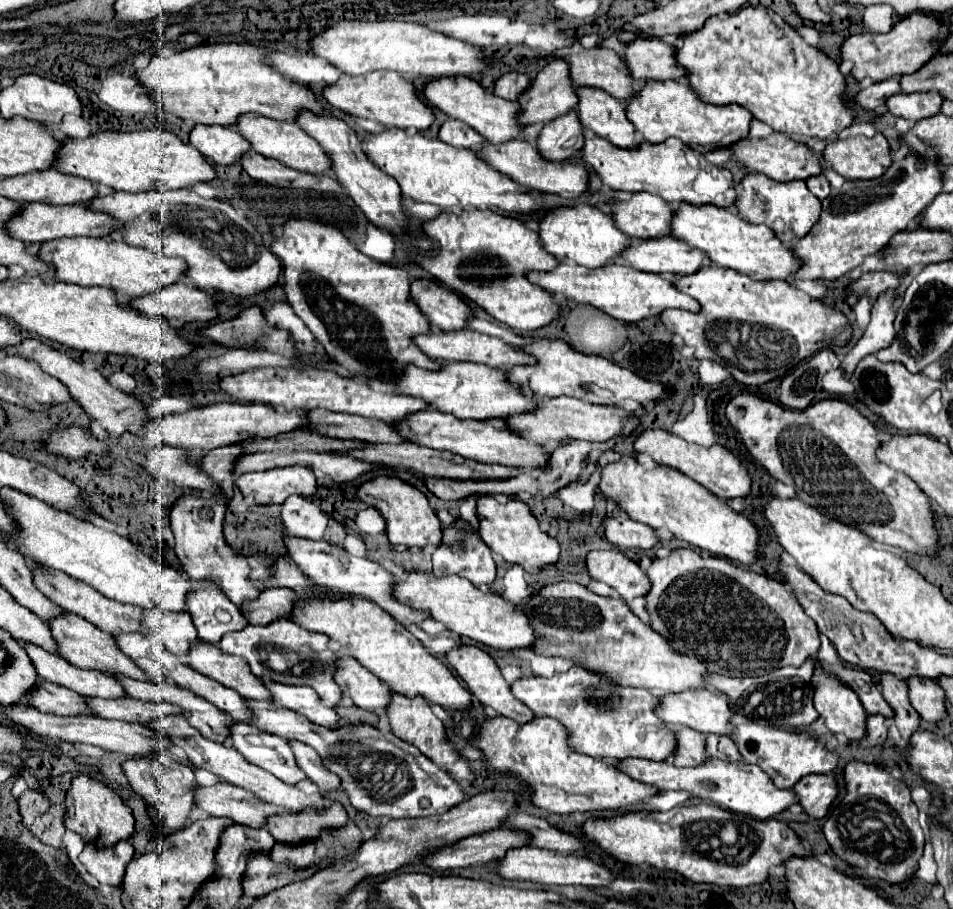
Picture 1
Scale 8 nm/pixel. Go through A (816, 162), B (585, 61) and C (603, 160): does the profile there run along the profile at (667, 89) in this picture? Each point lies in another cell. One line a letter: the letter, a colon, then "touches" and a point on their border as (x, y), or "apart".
A: touches (735, 142)
B: touches (631, 95)
C: touches (673, 137)

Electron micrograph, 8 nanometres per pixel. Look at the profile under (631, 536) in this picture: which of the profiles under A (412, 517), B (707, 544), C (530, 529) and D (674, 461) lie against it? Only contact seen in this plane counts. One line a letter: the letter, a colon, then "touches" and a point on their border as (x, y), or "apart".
A: apart
B: touches (642, 523)
C: apart
D: apart

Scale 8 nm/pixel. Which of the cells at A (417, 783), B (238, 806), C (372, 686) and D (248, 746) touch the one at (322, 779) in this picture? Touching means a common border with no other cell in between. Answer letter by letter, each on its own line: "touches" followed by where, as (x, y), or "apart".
A: touches (320, 759)
B: apart
C: apart
D: touches (295, 760)

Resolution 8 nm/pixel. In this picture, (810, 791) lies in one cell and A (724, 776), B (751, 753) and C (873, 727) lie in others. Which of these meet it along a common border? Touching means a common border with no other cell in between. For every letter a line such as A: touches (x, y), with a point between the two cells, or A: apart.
A: touches (795, 795)
B: touches (812, 773)
C: apart

